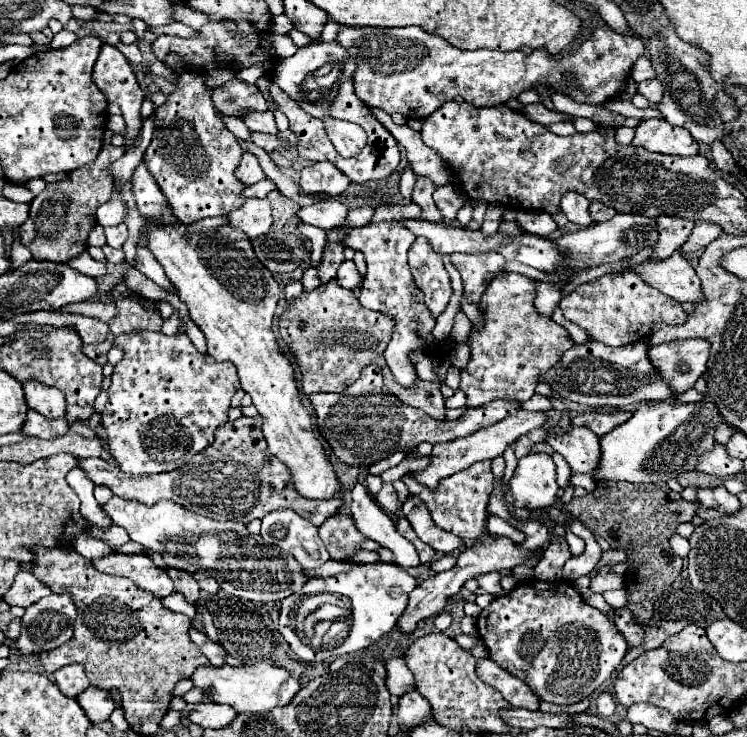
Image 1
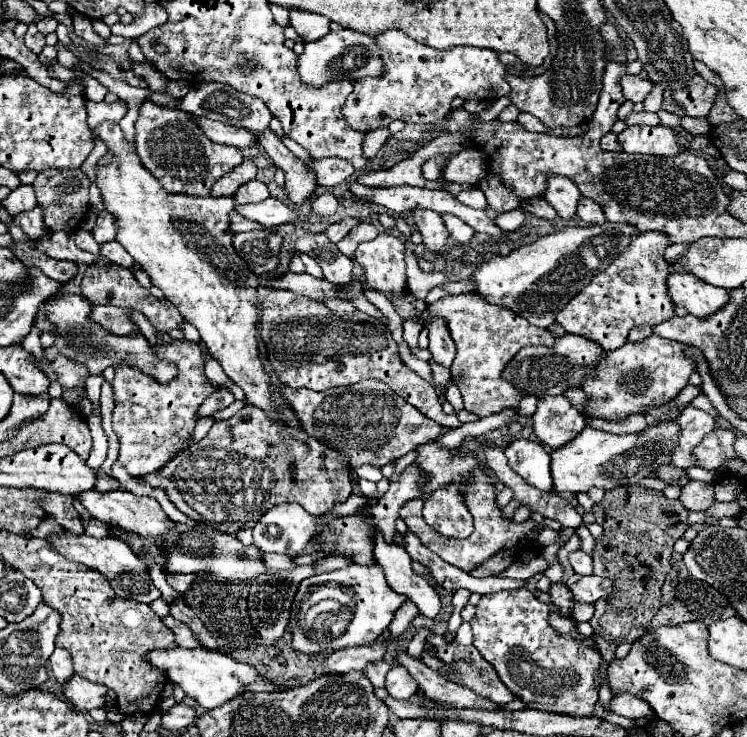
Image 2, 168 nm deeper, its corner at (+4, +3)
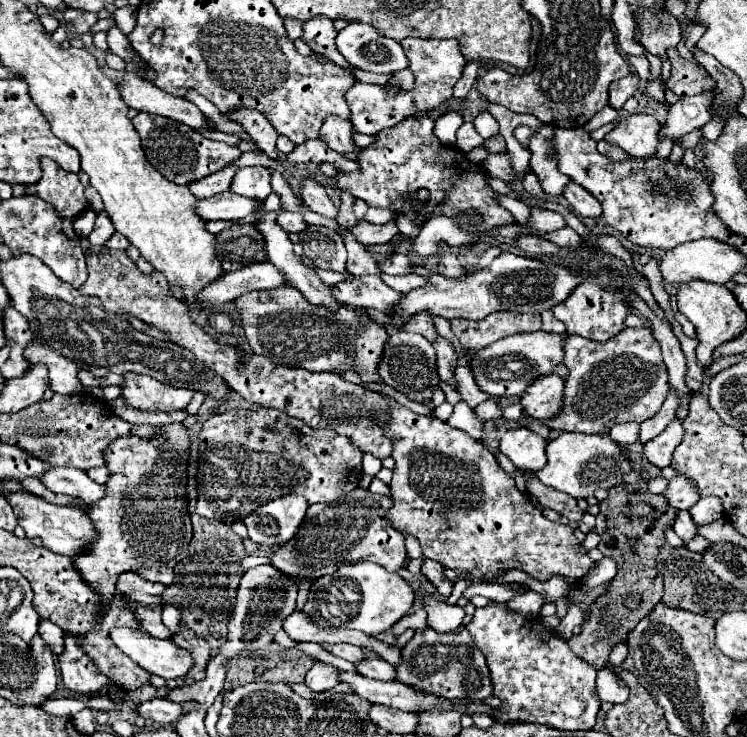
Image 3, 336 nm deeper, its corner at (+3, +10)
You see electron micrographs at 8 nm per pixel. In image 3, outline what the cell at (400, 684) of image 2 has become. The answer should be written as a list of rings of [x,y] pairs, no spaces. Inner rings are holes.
[[[364,658],[354,664],[354,670],[366,678],[374,680],[394,680],[394,666],[382,658]]]

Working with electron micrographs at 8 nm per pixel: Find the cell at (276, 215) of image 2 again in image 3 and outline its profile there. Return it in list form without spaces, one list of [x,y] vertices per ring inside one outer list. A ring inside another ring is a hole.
[[[232,192],[216,194],[216,198],[198,200],[196,216],[204,222],[210,220],[244,220],[256,206],[256,200],[244,198]]]

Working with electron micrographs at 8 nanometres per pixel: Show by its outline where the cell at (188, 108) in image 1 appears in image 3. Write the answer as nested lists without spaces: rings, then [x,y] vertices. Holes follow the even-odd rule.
[[[138,112],[134,116],[134,128],[138,130],[142,138],[142,148],[148,158],[148,162],[170,182],[174,184],[190,184],[194,180],[200,180],[208,174],[214,174],[216,170],[222,170],[226,164],[236,160],[240,156],[240,148],[222,146],[222,142],[212,142],[208,138],[200,138],[200,134],[194,134],[194,130],[186,124],[174,122],[170,118],[150,114],[150,112]]]

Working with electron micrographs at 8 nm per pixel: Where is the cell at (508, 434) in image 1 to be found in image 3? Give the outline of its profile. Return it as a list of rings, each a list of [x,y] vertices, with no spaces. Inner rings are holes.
[[[348,492],[346,496],[338,498],[336,502],[330,502],[330,504],[312,504],[304,516],[304,522],[300,524],[298,532],[294,534],[292,540],[288,540],[286,544],[278,546],[268,558],[270,558],[270,564],[282,572],[284,576],[288,578],[294,578],[294,580],[318,580],[326,574],[334,574],[340,566],[344,564],[354,564],[354,562],[360,562],[360,560],[368,560],[368,562],[376,562],[380,564],[382,568],[386,568],[388,572],[396,572],[398,568],[402,568],[408,552],[406,552],[406,546],[404,546],[404,536],[398,532],[398,530],[392,530],[390,528],[390,518],[386,518],[388,510],[392,508],[392,498],[390,496],[380,496],[380,494],[372,494],[368,498],[368,492],[366,496],[360,492]]]

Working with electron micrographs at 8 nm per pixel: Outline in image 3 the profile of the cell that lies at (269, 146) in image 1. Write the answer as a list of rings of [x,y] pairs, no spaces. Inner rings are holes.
[[[126,72],[124,78],[118,82],[120,96],[130,108],[136,108],[138,112],[152,112],[166,116],[170,120],[188,124],[190,128],[196,126],[208,126],[204,120],[204,114],[186,98],[176,98],[156,86],[152,86],[142,76],[136,76],[132,72]]]

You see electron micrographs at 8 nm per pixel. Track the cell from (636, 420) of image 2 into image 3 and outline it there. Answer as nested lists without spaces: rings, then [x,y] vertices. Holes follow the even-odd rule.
[[[624,422],[624,424],[616,424],[610,430],[610,438],[618,444],[632,444],[638,438],[638,424],[636,422]]]

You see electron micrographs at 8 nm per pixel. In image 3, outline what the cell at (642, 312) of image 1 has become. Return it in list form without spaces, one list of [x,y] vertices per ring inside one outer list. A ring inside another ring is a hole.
[[[610,270],[600,272],[594,280],[586,280],[572,294],[552,308],[554,316],[566,324],[566,334],[578,334],[588,340],[596,342],[608,342],[608,338],[614,338],[620,330],[624,330],[624,318],[630,312],[630,306],[624,302],[624,296],[620,294],[622,278],[614,276]]]

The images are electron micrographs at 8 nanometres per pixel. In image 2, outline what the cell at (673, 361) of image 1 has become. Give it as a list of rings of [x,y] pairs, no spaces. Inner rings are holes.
[[[651,335],[641,343],[631,343],[607,353],[599,363],[595,379],[583,383],[583,391],[589,397],[585,417],[607,417],[619,419],[629,413],[645,413],[647,409],[671,401],[687,385],[691,373],[697,371],[697,363],[685,351],[689,347],[679,341]]]

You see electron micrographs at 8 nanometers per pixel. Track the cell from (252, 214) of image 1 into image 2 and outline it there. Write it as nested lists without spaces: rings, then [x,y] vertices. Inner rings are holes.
[[[249,181],[247,185],[241,185],[239,191],[235,193],[235,199],[239,201],[239,205],[249,205],[249,203],[259,203],[263,199],[267,199],[271,193],[267,189],[265,183],[261,181]]]

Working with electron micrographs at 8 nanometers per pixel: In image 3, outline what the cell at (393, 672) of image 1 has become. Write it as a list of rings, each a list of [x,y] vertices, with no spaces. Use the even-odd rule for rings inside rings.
[[[322,644],[324,650],[328,650],[330,654],[342,658],[342,660],[348,660],[348,662],[358,662],[362,660],[362,650],[354,644]]]

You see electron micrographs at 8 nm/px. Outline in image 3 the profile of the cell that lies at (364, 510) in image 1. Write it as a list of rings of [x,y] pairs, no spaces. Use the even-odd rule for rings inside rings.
[[[428,596],[424,600],[424,610],[428,612],[428,628],[436,632],[458,632],[462,626],[464,610],[460,606],[450,606],[448,602]]]

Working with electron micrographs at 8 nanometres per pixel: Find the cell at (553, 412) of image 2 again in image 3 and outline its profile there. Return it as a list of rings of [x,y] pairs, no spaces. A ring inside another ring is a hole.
[[[556,374],[536,378],[520,396],[520,404],[524,406],[524,412],[538,420],[556,416],[562,406],[562,390],[564,390],[562,382],[564,380]]]

